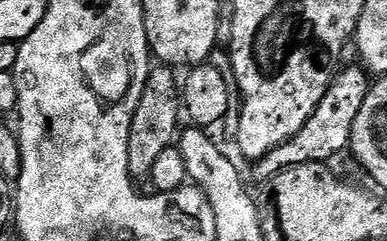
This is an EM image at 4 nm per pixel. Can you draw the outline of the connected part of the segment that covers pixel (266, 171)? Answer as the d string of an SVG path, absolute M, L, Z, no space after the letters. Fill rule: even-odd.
M345 66L337 74L332 84L326 89L326 97L322 97L318 109L314 109L310 121L306 121L306 125L298 129L298 133L290 142L278 145L255 164L258 174L271 177L294 165L328 163L343 147L345 150L351 144L354 121L358 121L358 113L366 101L370 86L369 72L363 66L355 66L348 68Z

